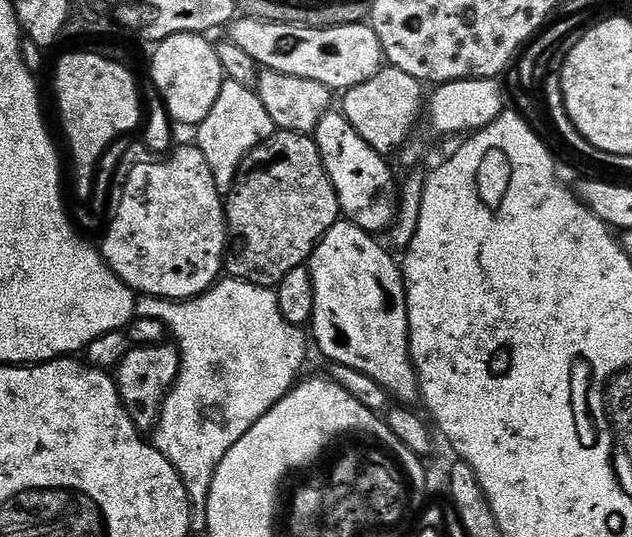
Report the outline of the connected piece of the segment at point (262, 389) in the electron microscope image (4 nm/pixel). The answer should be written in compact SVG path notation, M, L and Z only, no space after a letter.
M229 277L219 278L214 286L195 299L161 299L139 294L134 301L134 314L140 319L160 321L171 336L174 334L172 339L182 360L174 386L162 403L158 424L152 432L152 446L182 478L191 508L198 513L205 512L214 471L228 449L232 449L232 445L236 445L236 441L240 441L240 437L244 437L244 433L248 433L248 429L252 429L252 425L295 386L294 374L306 363L307 332L301 326L284 321L277 290Z

